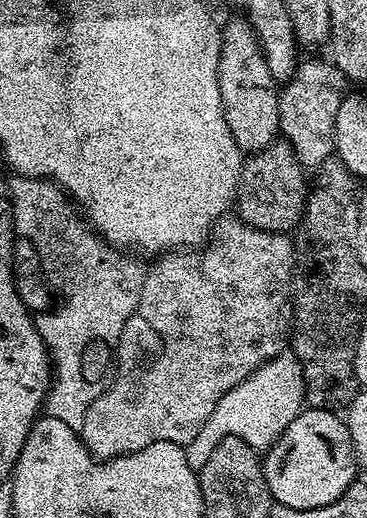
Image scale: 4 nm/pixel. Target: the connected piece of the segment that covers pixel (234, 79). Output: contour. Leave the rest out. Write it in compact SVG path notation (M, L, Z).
M246 18L231 19L227 24L224 22L221 34L223 40L219 58L219 88L225 125L229 125L229 133L233 133L233 141L237 141L240 151L254 153L276 142L280 134L280 88L273 73L269 73L265 53Z

